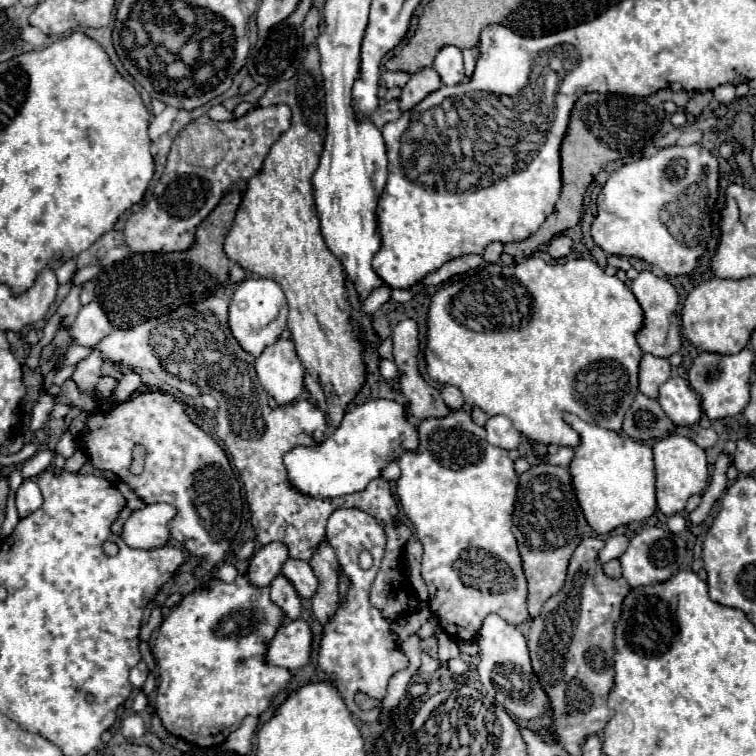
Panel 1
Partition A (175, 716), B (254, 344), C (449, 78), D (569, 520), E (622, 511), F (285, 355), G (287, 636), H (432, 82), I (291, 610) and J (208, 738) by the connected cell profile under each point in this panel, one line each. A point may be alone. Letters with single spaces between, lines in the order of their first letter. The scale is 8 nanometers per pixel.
A J
B
C
D
E
F
G
H
I

